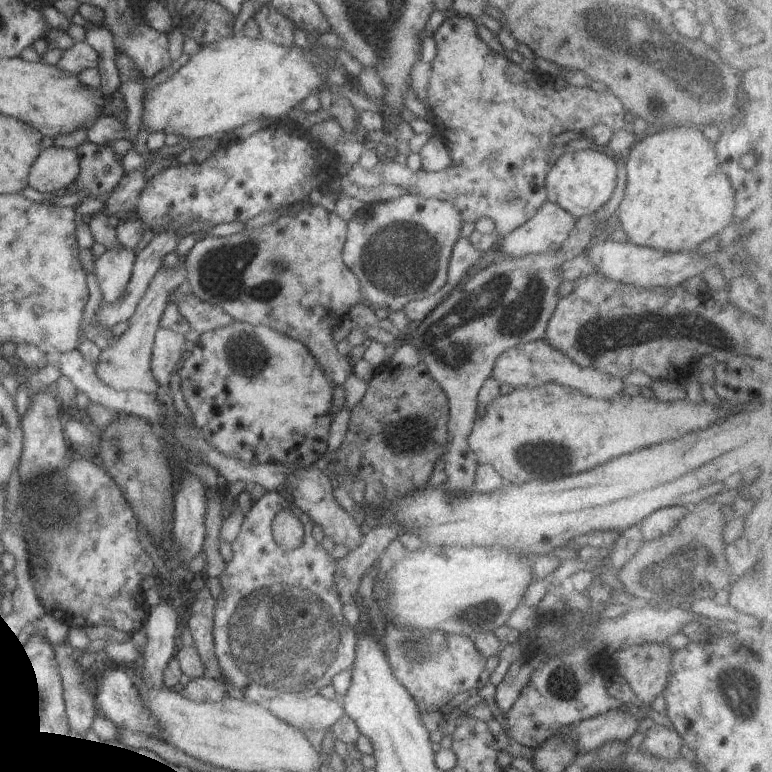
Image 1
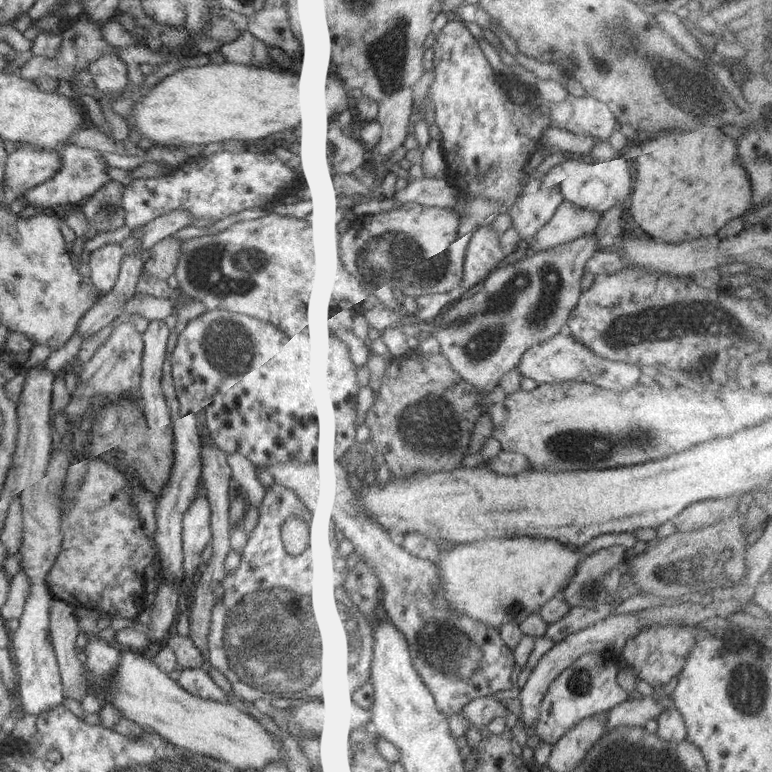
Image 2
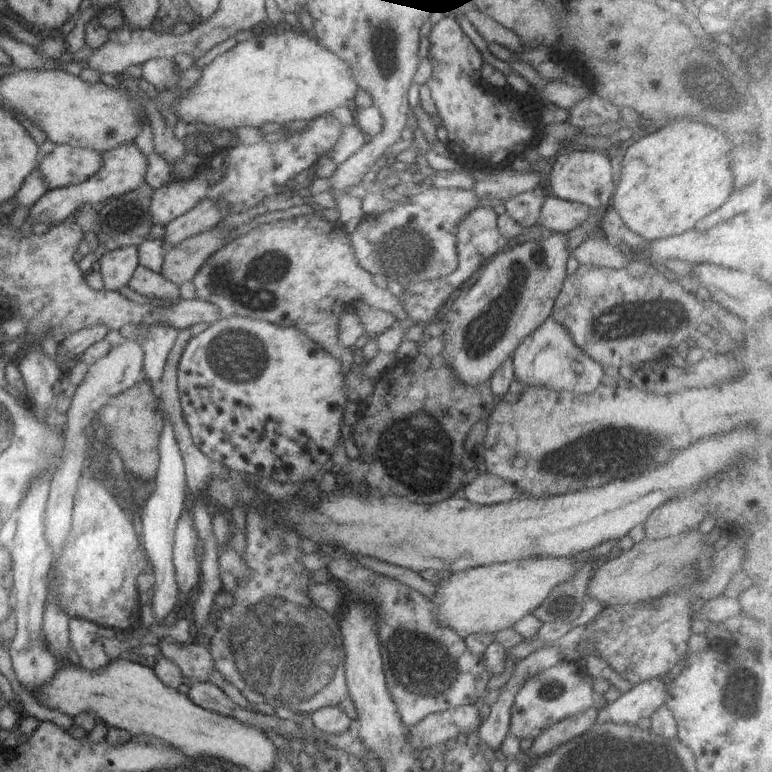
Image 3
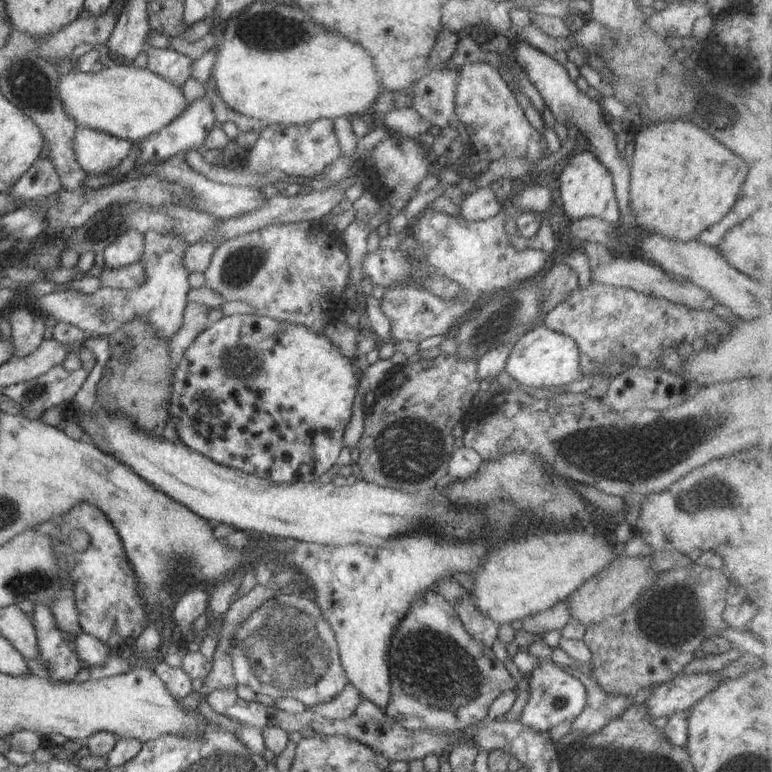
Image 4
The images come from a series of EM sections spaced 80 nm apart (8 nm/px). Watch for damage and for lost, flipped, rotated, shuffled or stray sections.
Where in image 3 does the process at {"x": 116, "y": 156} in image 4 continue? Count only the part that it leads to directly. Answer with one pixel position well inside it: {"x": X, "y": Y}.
{"x": 66, "y": 167}

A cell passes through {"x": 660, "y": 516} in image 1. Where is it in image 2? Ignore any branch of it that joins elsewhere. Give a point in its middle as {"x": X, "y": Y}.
{"x": 702, "y": 514}

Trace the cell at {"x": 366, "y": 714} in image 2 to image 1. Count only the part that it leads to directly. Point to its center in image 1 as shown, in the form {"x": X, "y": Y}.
{"x": 315, "y": 713}

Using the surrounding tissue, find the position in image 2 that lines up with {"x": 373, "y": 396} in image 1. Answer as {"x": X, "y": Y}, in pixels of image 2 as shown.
{"x": 391, "y": 384}

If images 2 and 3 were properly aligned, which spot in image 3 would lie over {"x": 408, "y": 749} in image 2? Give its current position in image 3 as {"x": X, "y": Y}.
{"x": 381, "y": 756}

